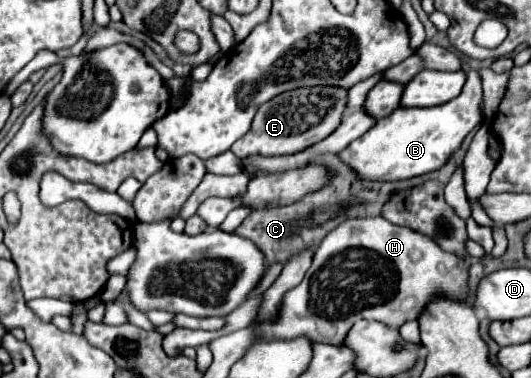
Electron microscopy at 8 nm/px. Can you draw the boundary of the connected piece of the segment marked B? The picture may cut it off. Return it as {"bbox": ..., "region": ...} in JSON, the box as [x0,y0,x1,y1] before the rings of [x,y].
{"bbox":[340,71,482,181],"region":[[[476,71],[466,73],[466,85],[462,93],[438,107],[426,109],[394,109],[388,117],[376,121],[362,137],[352,141],[340,159],[346,163],[360,179],[366,181],[398,181],[418,175],[426,175],[442,167],[448,157],[460,147],[462,139],[480,123],[482,107],[482,83]]]}

